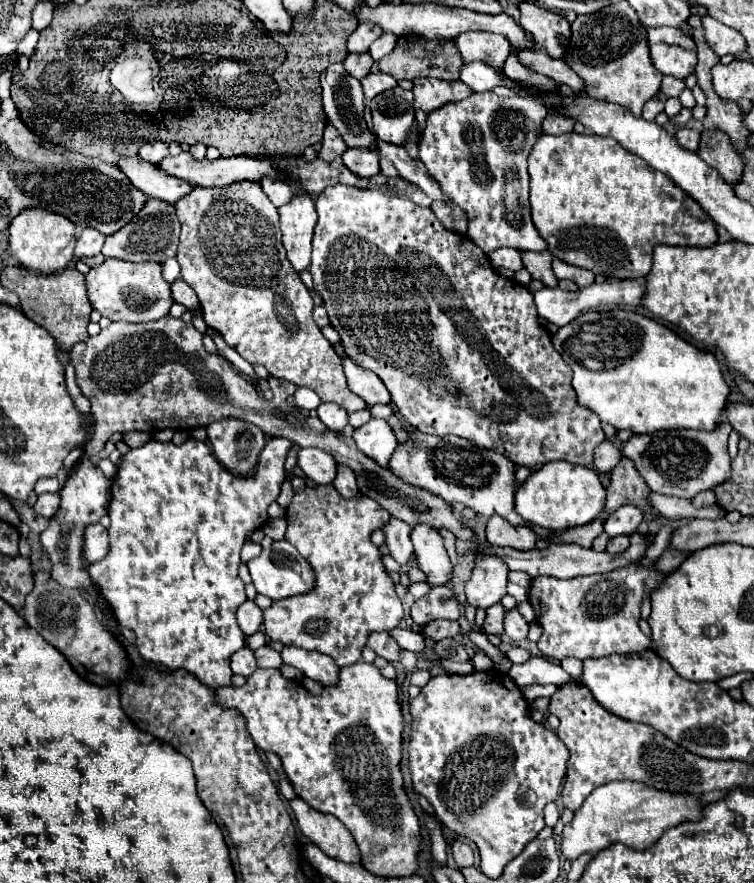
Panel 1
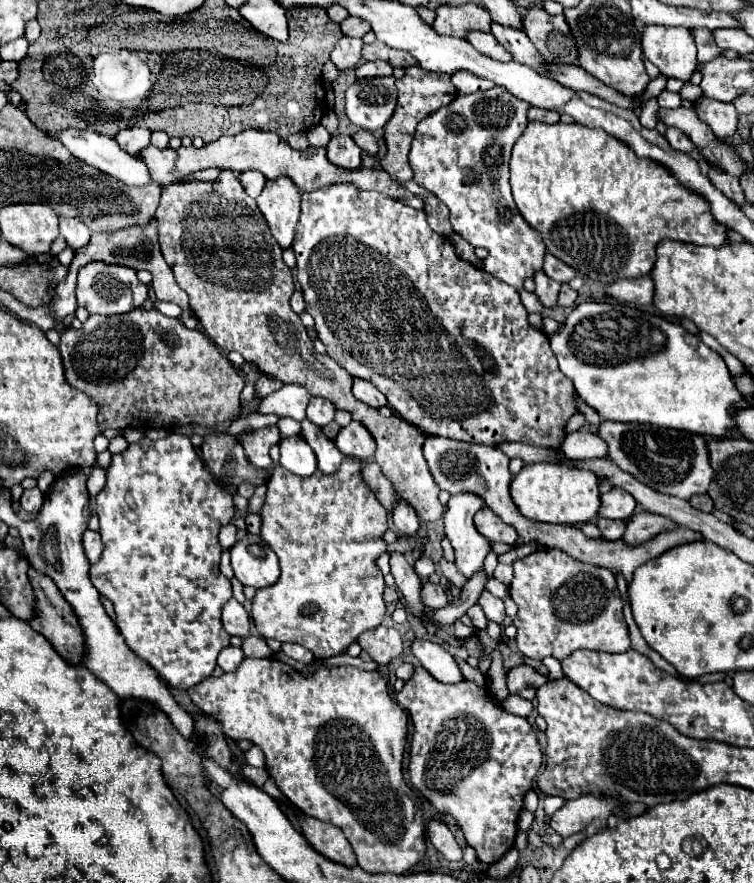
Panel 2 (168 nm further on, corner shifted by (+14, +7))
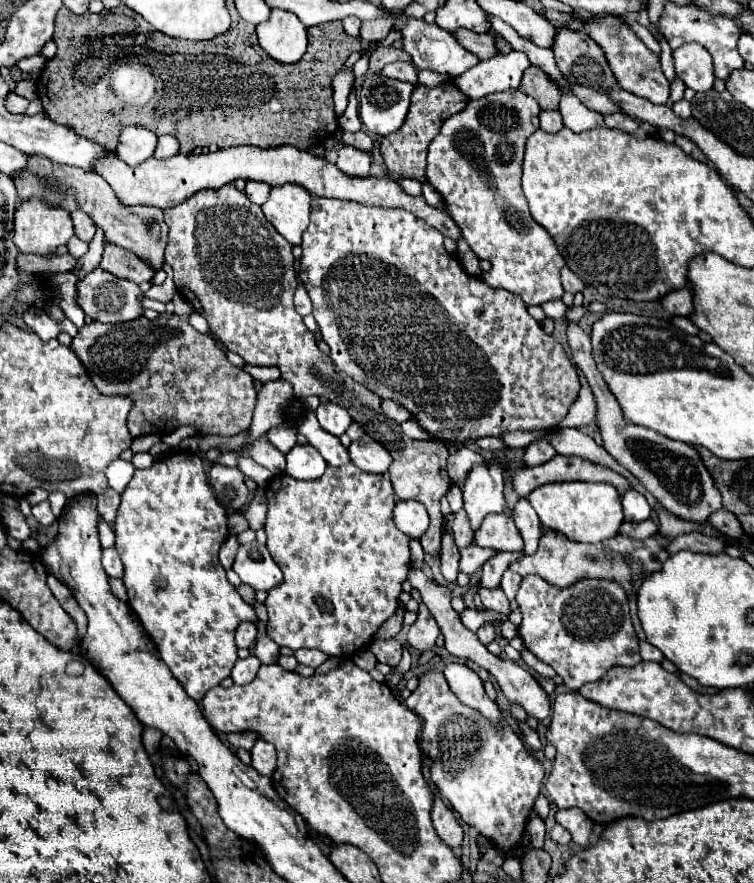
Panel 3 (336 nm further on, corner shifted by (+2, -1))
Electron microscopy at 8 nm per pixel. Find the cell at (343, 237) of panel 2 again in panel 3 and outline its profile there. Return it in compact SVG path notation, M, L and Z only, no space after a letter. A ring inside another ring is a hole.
M312 197L312 211L310 211L310 225L302 235L302 257L300 257L300 279L312 299L312 315L320 327L322 339L330 347L330 357L336 361L336 367L350 375L354 381L362 383L368 391L374 391L382 399L392 399L406 407L418 425L426 429L434 439L444 443L474 443L480 437L500 437L500 427L508 431L536 431L536 429L550 429L560 423L566 415L570 405L576 401L580 391L578 373L566 355L564 347L552 337L546 335L542 325L532 319L526 311L526 305L518 295L512 295L502 289L488 287L482 279L468 275L458 259L444 249L444 235L436 229L428 227L422 219L414 217L402 209L380 209L368 207L354 201L342 199L326 199L326 197Z

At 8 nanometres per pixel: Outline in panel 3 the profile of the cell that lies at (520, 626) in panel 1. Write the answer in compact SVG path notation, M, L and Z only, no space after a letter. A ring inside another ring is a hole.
M480 587L478 591L480 599L482 599L482 605L490 611L498 611L498 613L510 613L510 605L508 605L508 599L504 595L504 591L500 587L496 589L486 589L486 587Z

